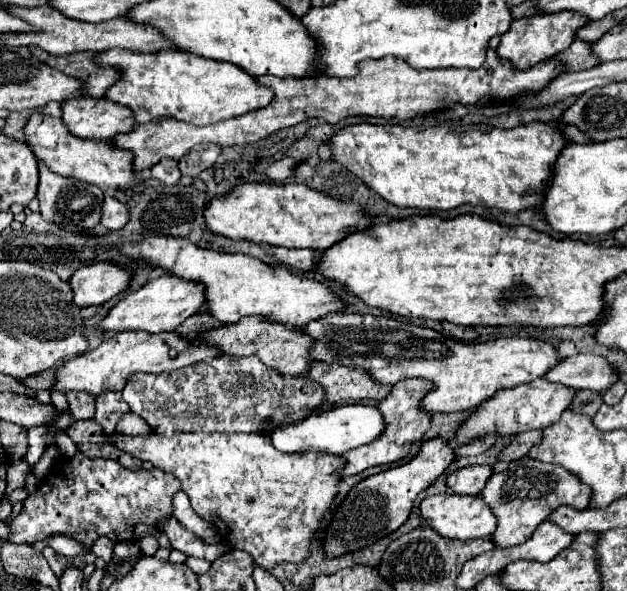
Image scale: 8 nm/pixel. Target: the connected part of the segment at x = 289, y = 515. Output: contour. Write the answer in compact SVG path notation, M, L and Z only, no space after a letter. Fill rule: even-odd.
M150 433L142 437L110 435L112 445L150 461L154 467L172 473L182 483L182 491L190 497L192 509L208 523L216 527L228 547L248 551L256 565L272 571L278 563L302 563L310 557L310 543L314 533L320 529L324 513L330 509L338 495L342 481L340 471L344 467L342 455L282 455L268 437L258 433L182 433L172 439Z

